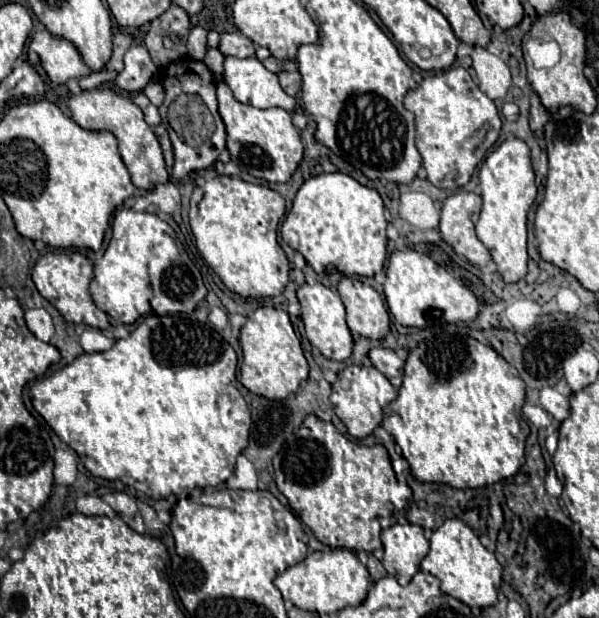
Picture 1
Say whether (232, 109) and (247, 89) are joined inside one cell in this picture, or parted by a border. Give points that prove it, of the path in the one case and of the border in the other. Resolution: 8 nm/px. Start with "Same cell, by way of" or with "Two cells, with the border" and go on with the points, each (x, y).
Two cells, with the border (221, 79), (225, 80), (235, 99), (241, 103), (252, 105), (259, 109), (280, 107), (285, 109), (285, 111), (292, 112)

